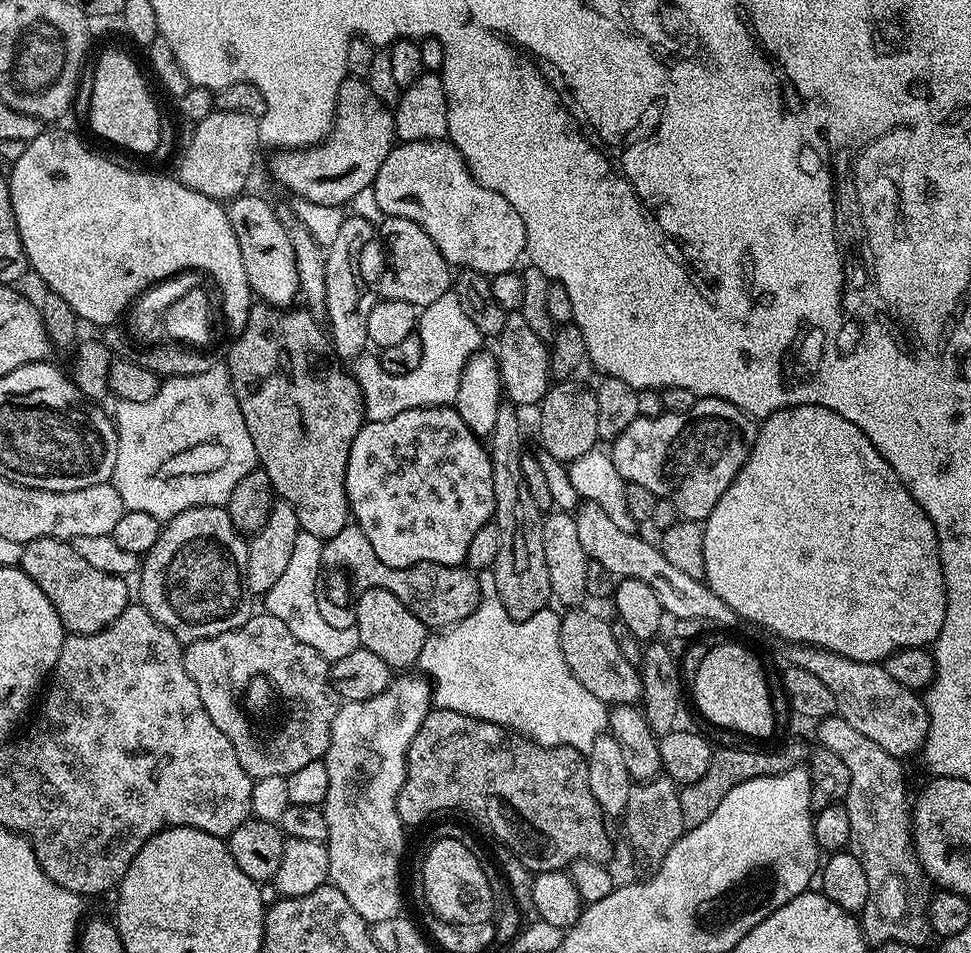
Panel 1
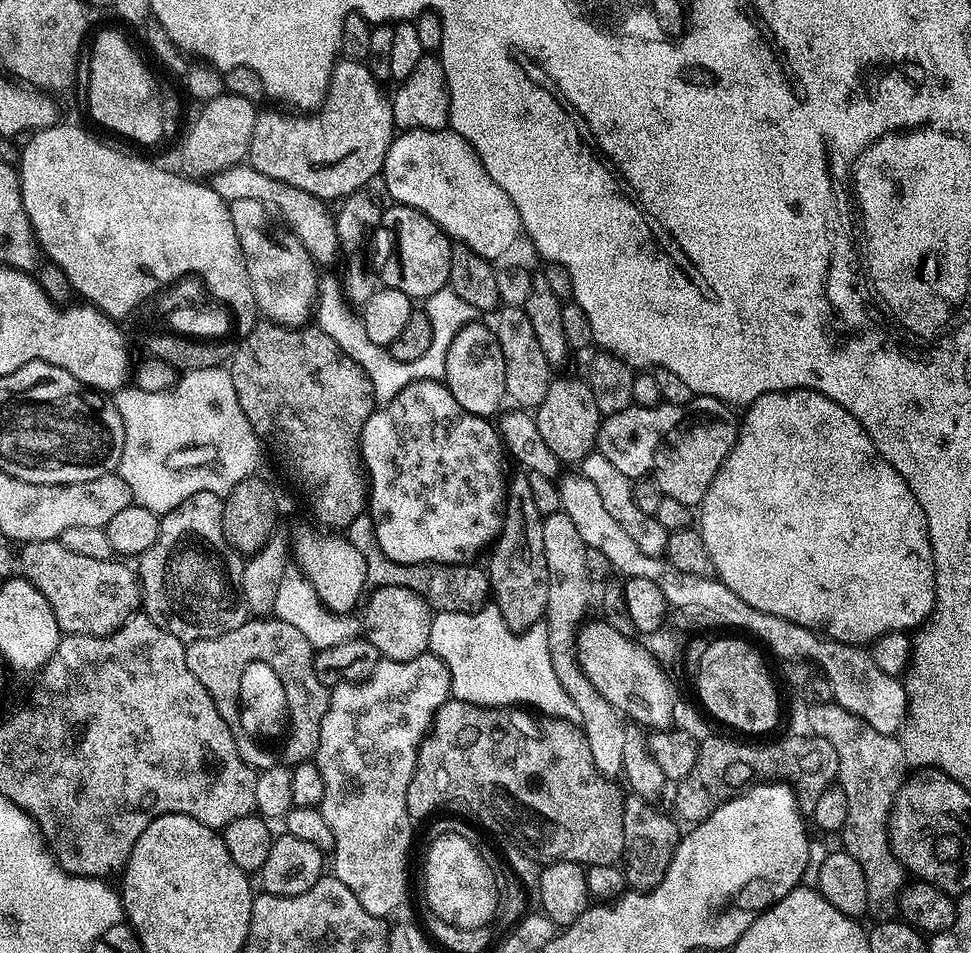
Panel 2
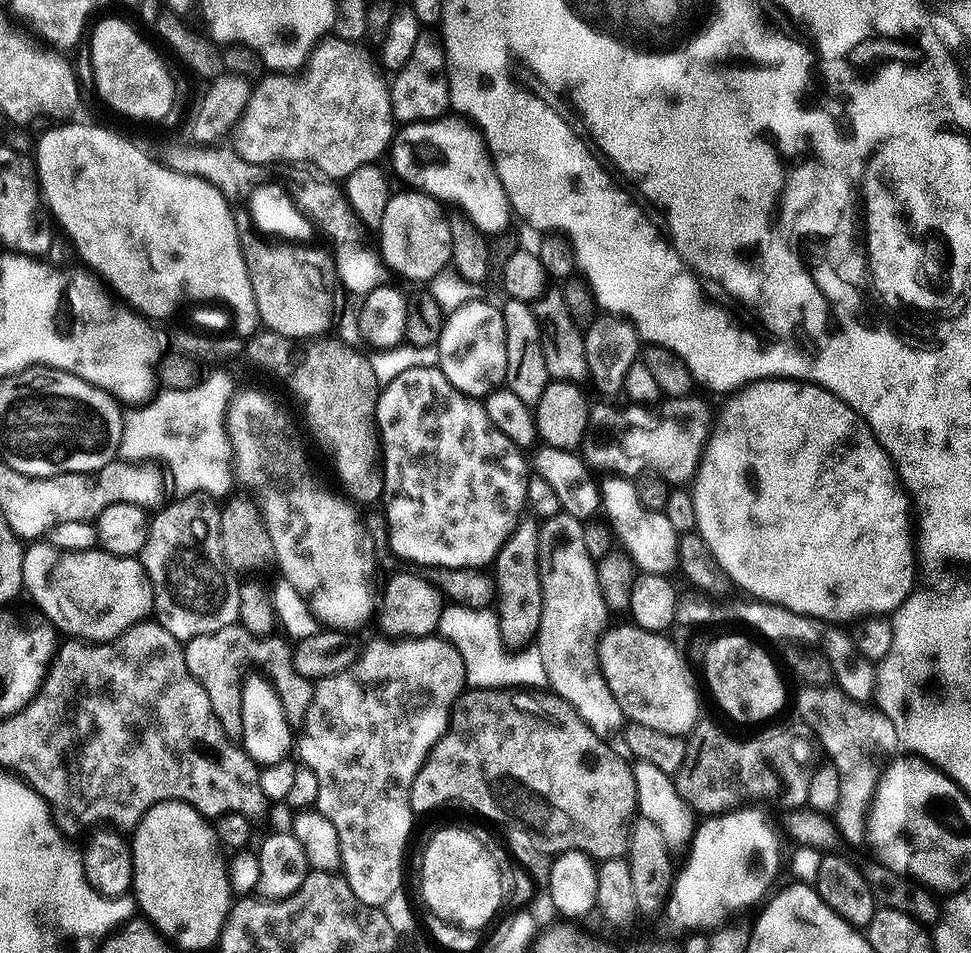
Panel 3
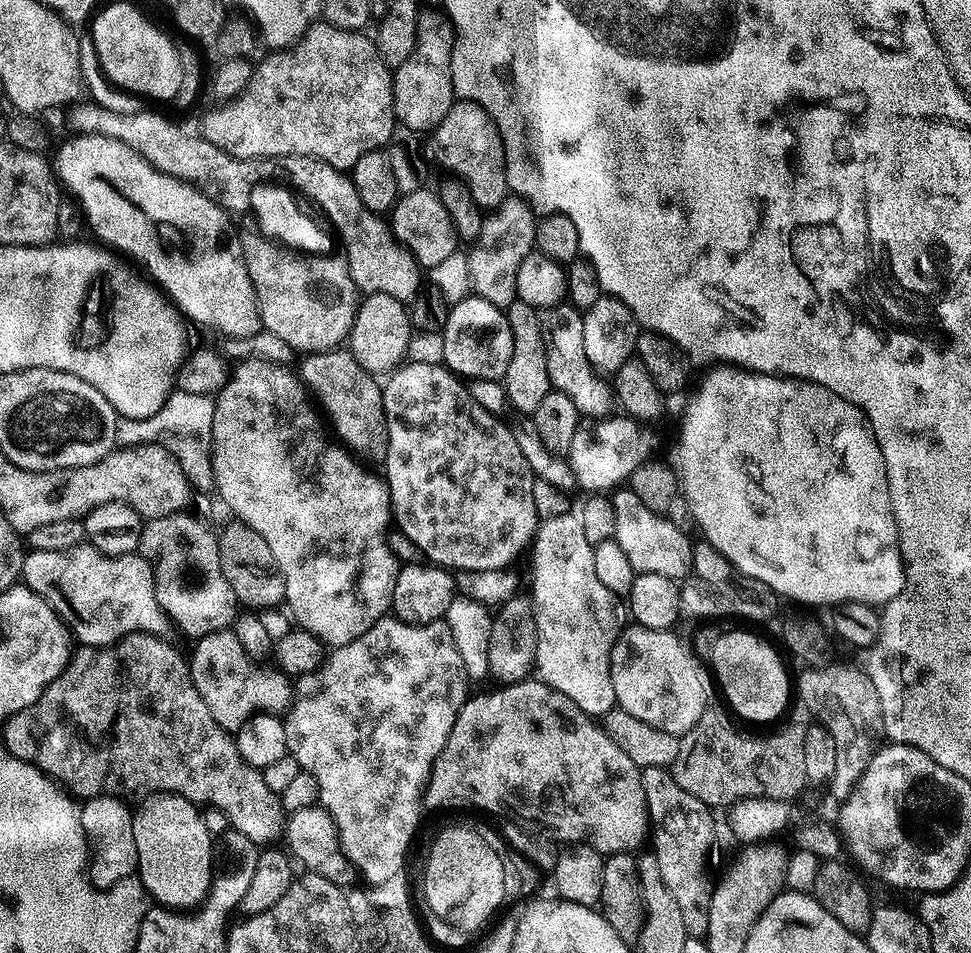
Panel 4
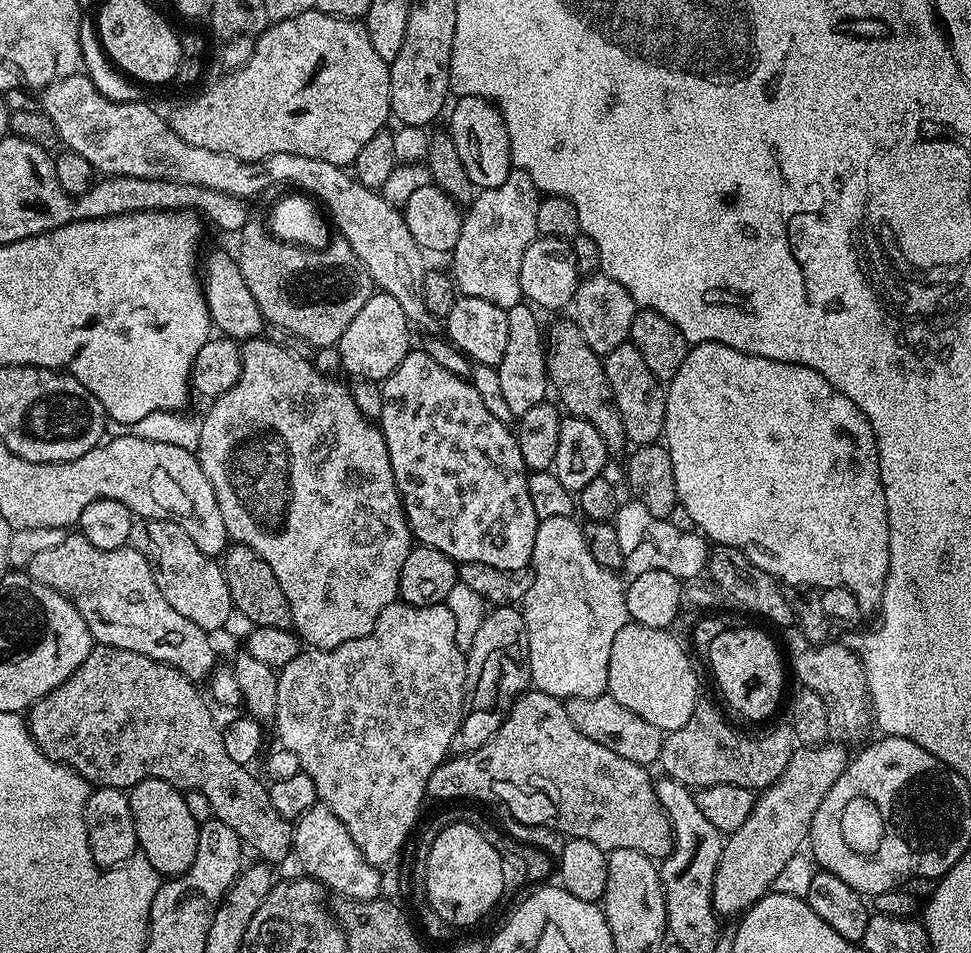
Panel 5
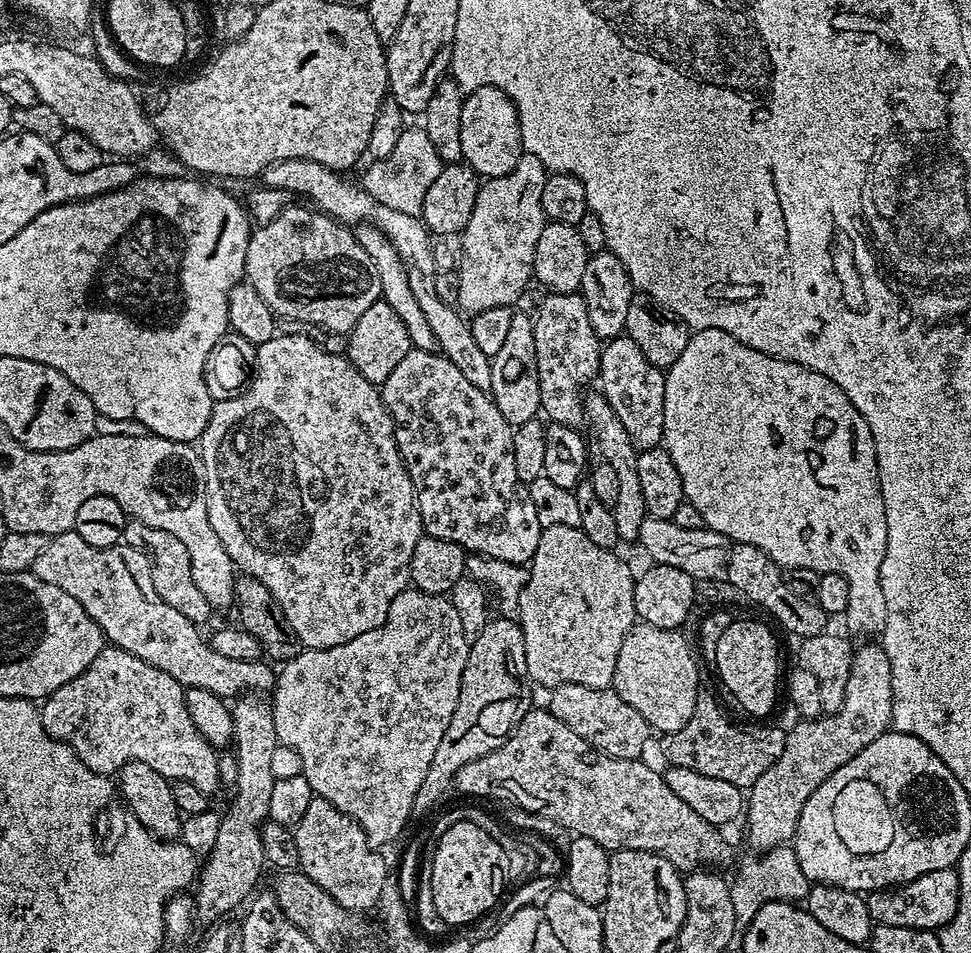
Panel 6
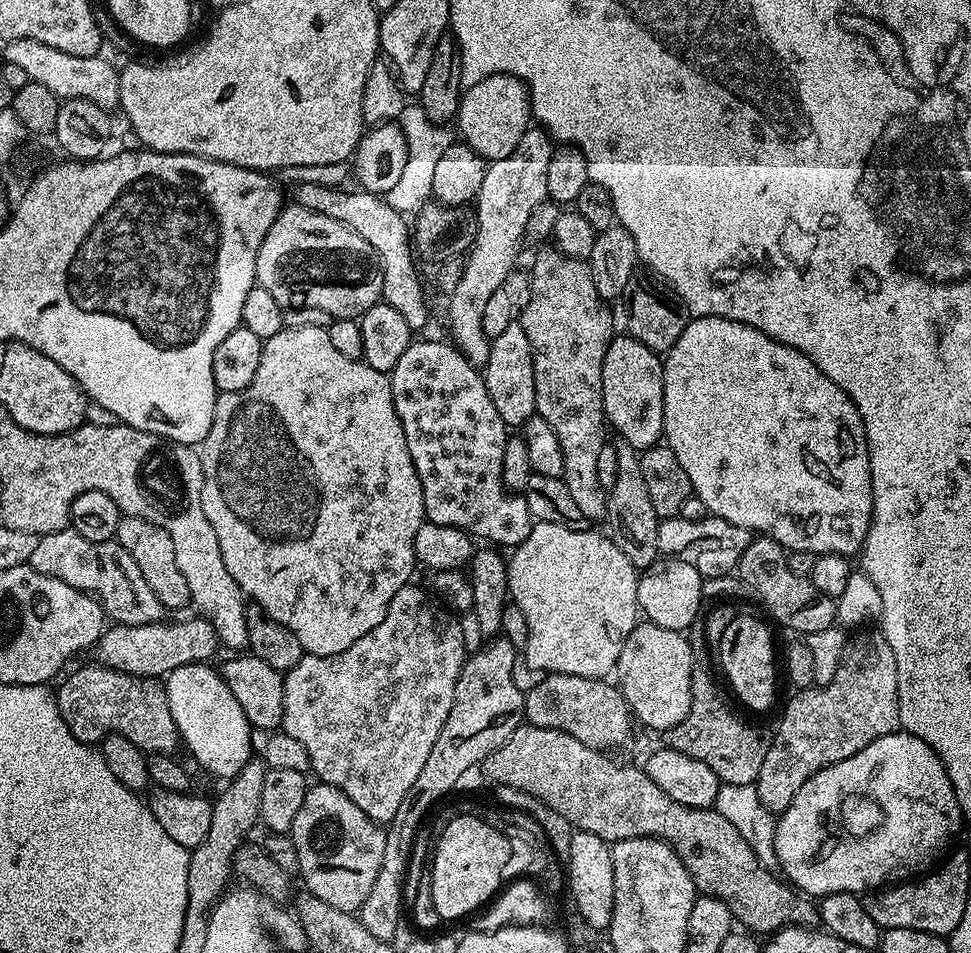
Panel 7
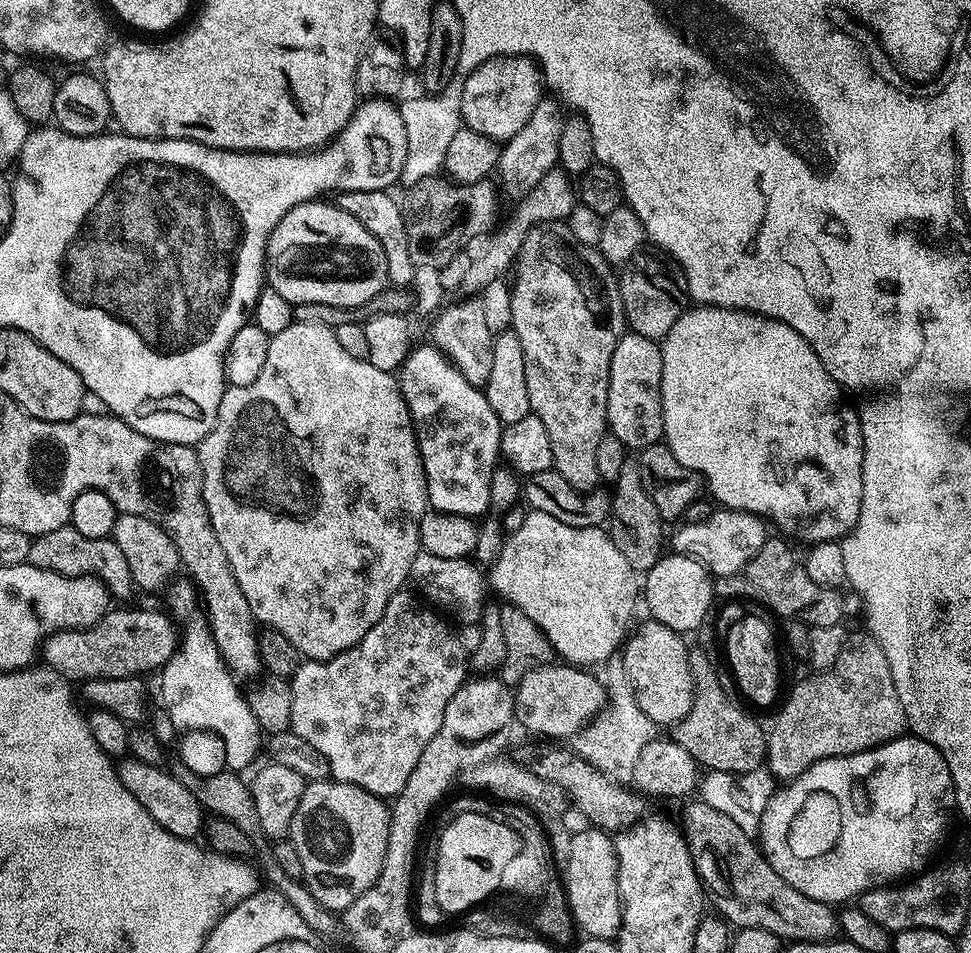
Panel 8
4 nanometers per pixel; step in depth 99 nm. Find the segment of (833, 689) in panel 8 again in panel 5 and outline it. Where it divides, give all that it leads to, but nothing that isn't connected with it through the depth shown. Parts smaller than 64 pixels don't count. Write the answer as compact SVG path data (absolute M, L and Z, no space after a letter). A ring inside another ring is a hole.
M825 742L795 749L780 777L756 796L750 818L724 841L722 858L714 874L712 905L721 918L739 917L767 896L774 878L786 870L790 858L801 855L808 844L808 831L830 786L848 769L850 752L843 743Z

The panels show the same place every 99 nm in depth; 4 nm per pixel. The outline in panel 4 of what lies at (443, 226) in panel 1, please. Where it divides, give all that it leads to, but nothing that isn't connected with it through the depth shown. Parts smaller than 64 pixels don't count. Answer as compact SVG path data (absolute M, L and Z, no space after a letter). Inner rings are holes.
M456 100L450 106L446 118L442 118L442 122L434 129L435 136L440 160L448 167L447 171L466 182L480 209L497 208L509 195L509 191L504 169L504 143L490 114L474 102Z

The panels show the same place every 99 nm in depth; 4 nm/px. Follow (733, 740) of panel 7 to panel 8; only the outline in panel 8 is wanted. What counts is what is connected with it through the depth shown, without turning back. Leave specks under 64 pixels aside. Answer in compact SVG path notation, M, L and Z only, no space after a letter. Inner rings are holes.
M689 647L688 665L692 675L692 705L686 718L671 729L671 739L682 746L701 769L710 772L743 774L761 767L766 760L766 736L762 728L760 732L755 718L732 704L711 658L702 649Z

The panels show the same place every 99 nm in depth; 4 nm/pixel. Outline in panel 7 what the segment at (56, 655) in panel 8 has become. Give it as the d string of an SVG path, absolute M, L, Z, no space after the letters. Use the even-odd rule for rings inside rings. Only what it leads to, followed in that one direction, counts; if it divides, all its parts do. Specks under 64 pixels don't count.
M203 618L188 620L185 624L157 622L130 626L113 623L105 627L100 640L94 645L95 659L105 668L113 668L131 676L167 677L169 672L178 670L178 666L199 664L211 661L218 649L216 631L210 621Z

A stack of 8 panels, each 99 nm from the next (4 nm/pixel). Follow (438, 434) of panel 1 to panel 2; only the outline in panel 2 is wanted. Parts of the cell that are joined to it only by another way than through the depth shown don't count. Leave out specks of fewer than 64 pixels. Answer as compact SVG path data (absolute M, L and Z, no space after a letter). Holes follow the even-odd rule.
M416 380L408 384L393 398L387 401L384 412L384 429L379 432L374 426L367 426L361 432L360 454L363 467L370 481L370 519L374 529L374 543L390 558L399 564L467 564L475 561L475 556L496 540L504 524L506 475L504 460L506 449L501 441L497 425L487 416L479 416L464 410L457 399L440 380Z

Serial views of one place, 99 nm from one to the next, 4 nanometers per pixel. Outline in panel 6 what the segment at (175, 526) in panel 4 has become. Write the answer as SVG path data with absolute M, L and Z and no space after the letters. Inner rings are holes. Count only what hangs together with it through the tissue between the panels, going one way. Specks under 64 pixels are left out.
M132 520L124 527L123 543L130 544L148 555L148 561L152 564L152 577L154 578L154 590L158 590L158 598L162 602L170 602L178 614L190 618L190 622L203 625L203 620L208 615L213 615L214 609L210 602L198 590L198 582L194 582L194 570L190 562L190 550L170 534L170 530L158 530L158 526L146 526L140 520Z

